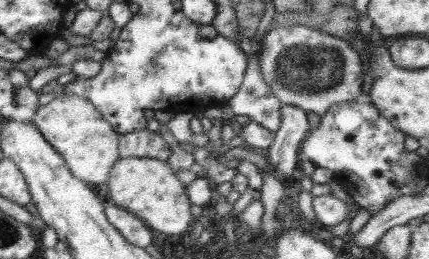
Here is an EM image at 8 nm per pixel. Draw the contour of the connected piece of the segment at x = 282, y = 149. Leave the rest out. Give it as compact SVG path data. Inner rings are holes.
M282 104L281 125L268 149L268 162L285 181L292 183L299 177L298 153L310 130L306 111L294 105Z

